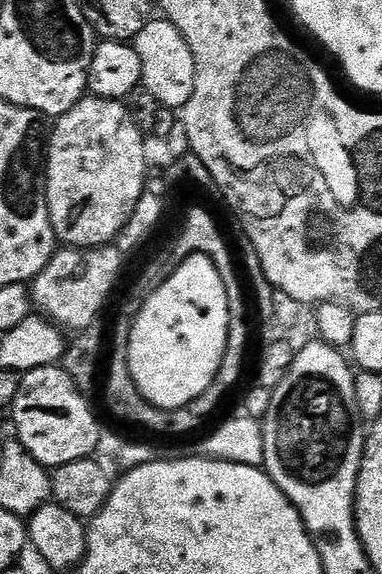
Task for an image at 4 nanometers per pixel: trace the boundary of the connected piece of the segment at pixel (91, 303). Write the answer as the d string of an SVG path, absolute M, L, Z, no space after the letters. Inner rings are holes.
M116 245L95 246L91 250L61 248L31 283L34 307L50 322L66 331L80 332L98 321L101 309L109 302L117 277L121 274L123 254Z

